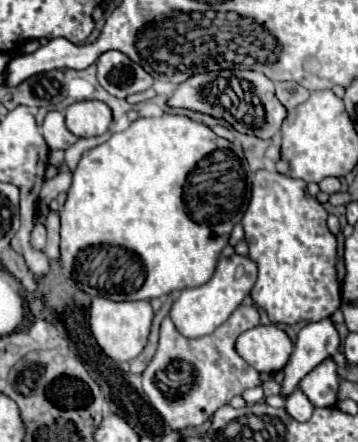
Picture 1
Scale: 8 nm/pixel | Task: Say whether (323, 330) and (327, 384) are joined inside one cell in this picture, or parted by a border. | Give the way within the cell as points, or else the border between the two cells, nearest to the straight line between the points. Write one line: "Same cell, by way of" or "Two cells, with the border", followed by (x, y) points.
Two cells, with the border (298, 388), (298, 384), (305, 375), (308, 375), (325, 359), (333, 358)

